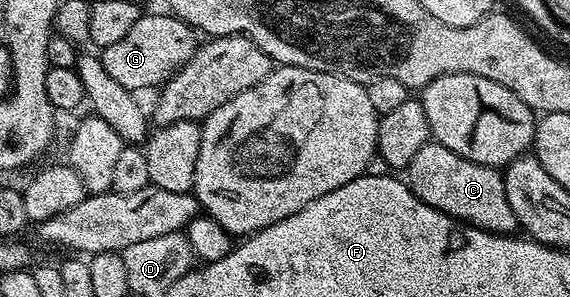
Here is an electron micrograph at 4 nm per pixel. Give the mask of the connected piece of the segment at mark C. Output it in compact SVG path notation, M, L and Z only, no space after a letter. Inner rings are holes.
M430 142L411 158L407 169L409 189L427 206L435 206L440 212L470 224L472 228L482 228L488 232L513 234L519 225L515 218L515 210L511 210L511 202L507 202L505 177L496 168L488 168L470 160L459 158L447 146Z

